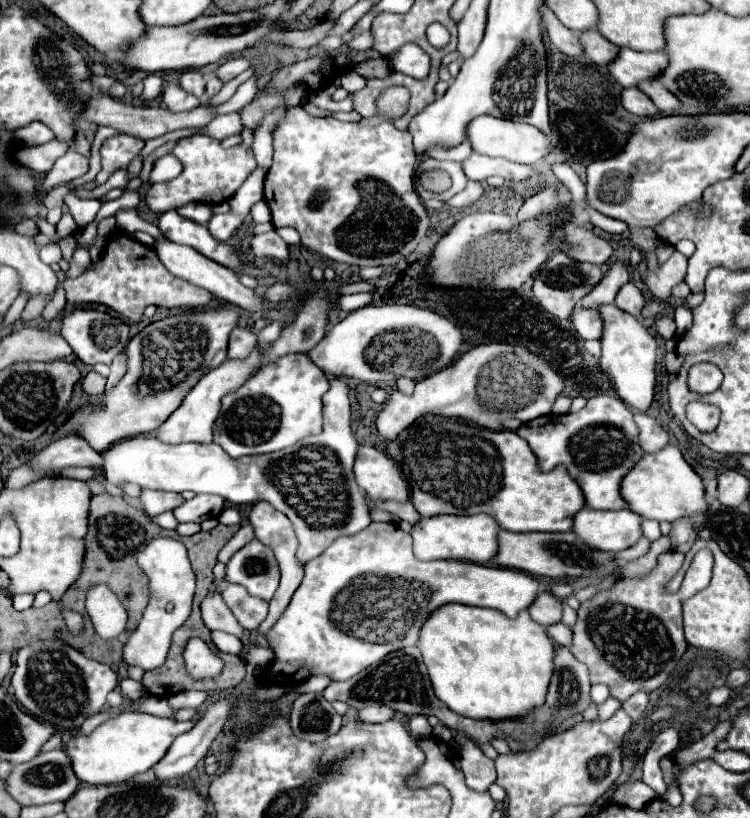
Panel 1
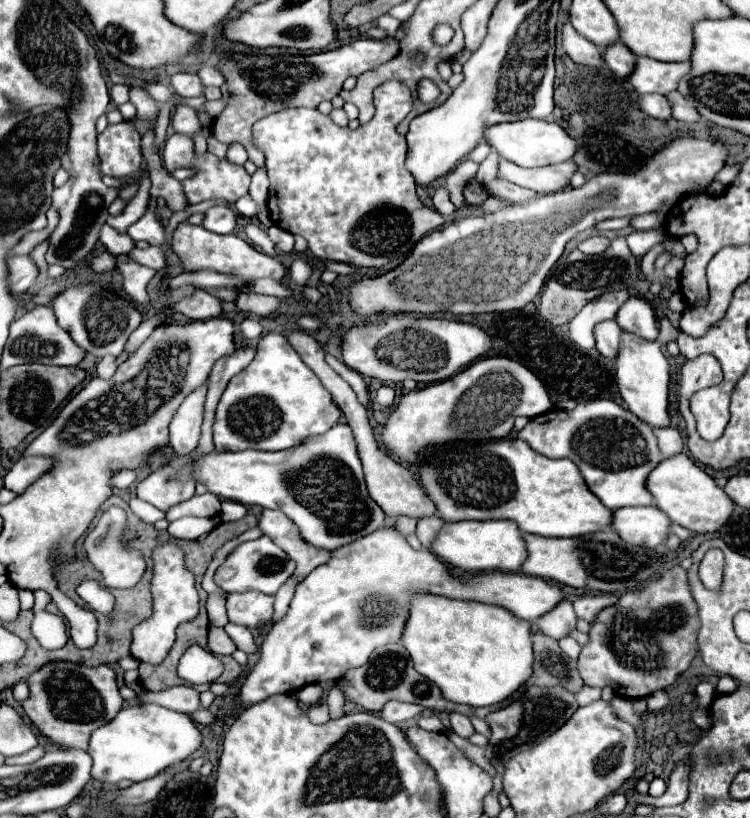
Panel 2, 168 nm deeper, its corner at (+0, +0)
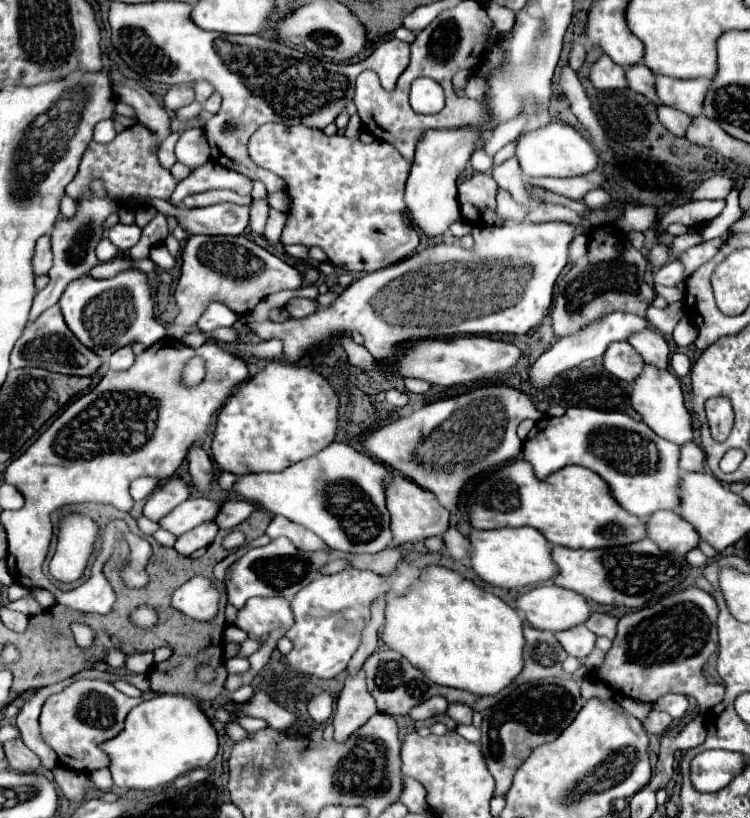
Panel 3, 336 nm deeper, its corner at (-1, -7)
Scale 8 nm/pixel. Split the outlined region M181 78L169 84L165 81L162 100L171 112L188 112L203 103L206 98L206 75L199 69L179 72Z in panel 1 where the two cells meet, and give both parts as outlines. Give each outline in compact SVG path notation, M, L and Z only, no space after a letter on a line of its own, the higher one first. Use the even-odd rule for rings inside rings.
M188 69L179 72L177 79L178 86L188 94L195 96L201 100L206 98L206 75L201 73L199 69Z
M165 81L162 100L166 109L177 113L194 110L203 103L203 100L181 89L177 81L173 81L173 84L169 84L169 81Z

